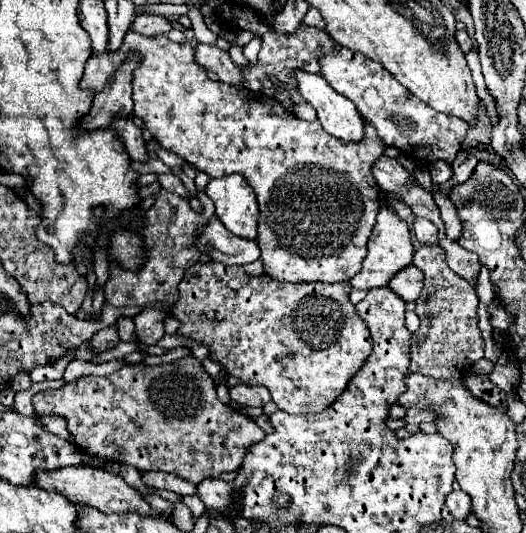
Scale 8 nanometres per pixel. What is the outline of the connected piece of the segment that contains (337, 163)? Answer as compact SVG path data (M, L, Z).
M129 31L121 43L121 47L115 53L103 53L103 55L93 55L87 61L85 73L81 77L81 89L89 89L99 93L99 89L105 89L105 85L111 83L113 73L123 65L123 61L131 55L137 53L141 57L139 67L133 71L133 115L139 117L143 121L143 125L147 127L147 131L153 135L153 139L167 151L173 151L177 155L181 155L187 163L195 165L199 171L209 173L211 177L225 177L231 173L241 173L247 183L253 187L255 195L257 195L257 203L259 203L259 235L257 235L257 243L261 249L261 261L263 261L263 269L265 275L277 279L277 281L287 281L287 283L313 283L313 281L323 281L323 283L339 283L339 281L349 281L351 277L355 277L355 273L361 271L361 263L367 257L367 239L373 231L375 225L375 215L379 211L379 187L377 181L371 173L375 161L385 153L385 145L381 145L381 139L377 137L377 129L373 129L373 125L369 125L369 121L363 119L365 125L365 137L361 141L341 141L335 137L329 137L329 133L325 133L321 129L321 123L315 121L303 121L299 119L293 111L285 109L279 101L275 101L273 97L267 97L265 93L253 93L245 87L231 87L231 85L223 85L221 81L213 81L209 79L209 73L197 65L197 61L193 61L193 47L189 43L173 43L167 37L145 37L141 33L133 33Z

